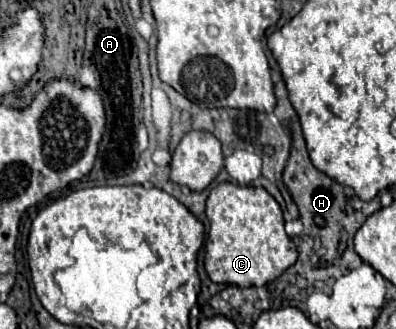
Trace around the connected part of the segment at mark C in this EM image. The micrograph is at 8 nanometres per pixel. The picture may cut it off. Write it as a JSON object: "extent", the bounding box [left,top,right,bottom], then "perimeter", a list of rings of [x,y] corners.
{"extent":[206,185,298,287],"perimeter":[[[216,185],[206,201],[210,231],[206,241],[206,271],[214,283],[238,287],[262,287],[296,263],[298,251],[284,231],[282,209],[264,187]]]}

